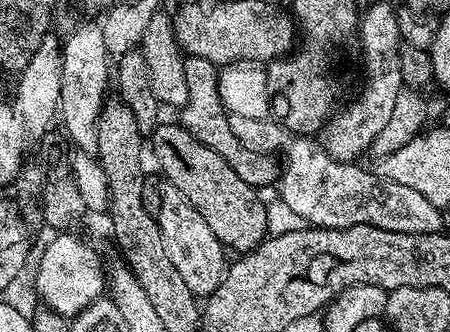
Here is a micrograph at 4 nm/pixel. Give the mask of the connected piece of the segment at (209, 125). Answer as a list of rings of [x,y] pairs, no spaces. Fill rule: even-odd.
[[[193,56],[185,59],[184,73],[186,74],[186,86],[188,87],[188,97],[183,108],[179,109],[178,120],[183,124],[186,130],[190,130],[190,134],[194,134],[194,138],[198,138],[198,142],[202,142],[206,146],[210,146],[210,150],[214,150],[218,154],[222,154],[222,158],[226,158],[226,162],[230,162],[230,170],[234,170],[234,174],[238,174],[238,178],[242,178],[242,182],[251,184],[257,190],[264,190],[268,183],[273,183],[272,171],[277,171],[276,164],[271,155],[256,152],[248,149],[242,141],[231,132],[229,122],[229,113],[226,111],[223,102],[220,100],[219,86],[216,82],[204,84],[204,68],[206,62],[202,58]]]

